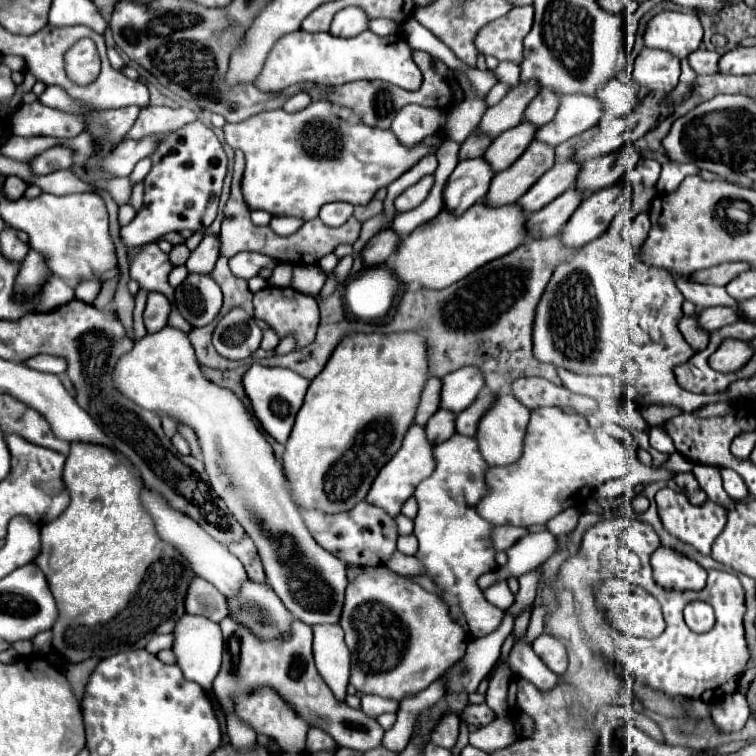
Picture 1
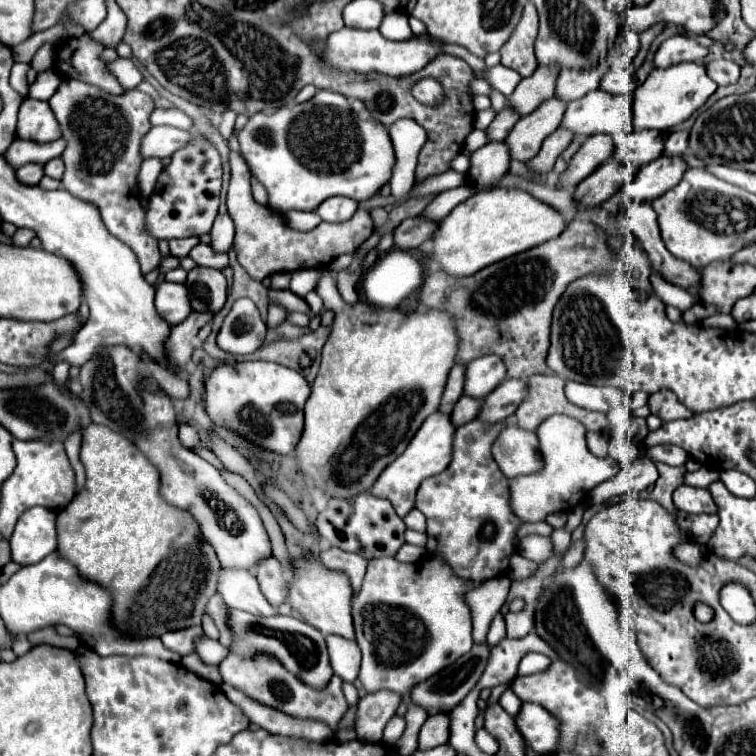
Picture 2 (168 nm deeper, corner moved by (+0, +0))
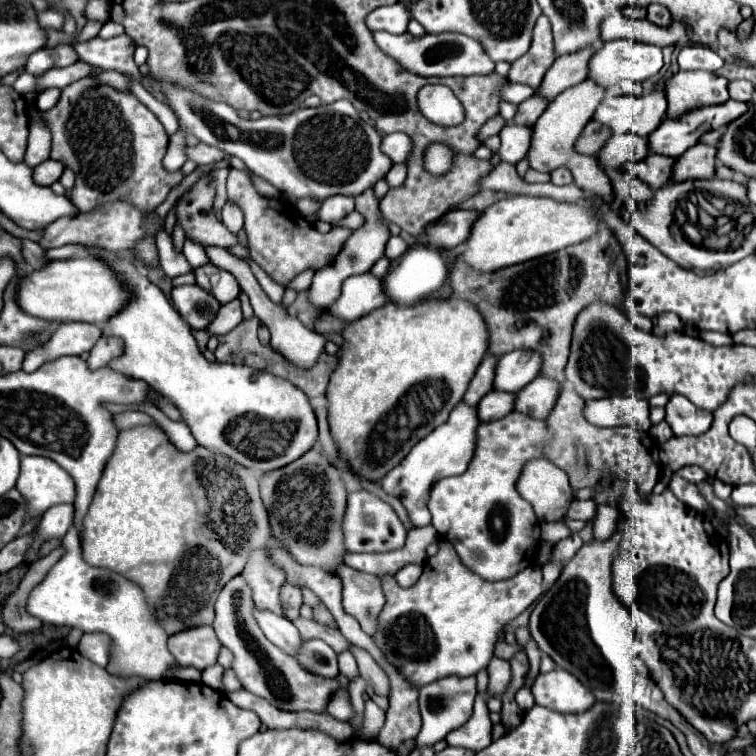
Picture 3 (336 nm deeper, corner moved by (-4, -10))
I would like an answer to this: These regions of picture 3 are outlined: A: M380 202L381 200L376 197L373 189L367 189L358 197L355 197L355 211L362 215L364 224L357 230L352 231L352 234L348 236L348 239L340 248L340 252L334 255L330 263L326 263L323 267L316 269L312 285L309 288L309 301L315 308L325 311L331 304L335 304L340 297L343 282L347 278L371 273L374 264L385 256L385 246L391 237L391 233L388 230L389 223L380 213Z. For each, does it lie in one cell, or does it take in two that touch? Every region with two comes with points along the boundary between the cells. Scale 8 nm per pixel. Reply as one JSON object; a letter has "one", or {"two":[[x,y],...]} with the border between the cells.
{"A":"one"}

